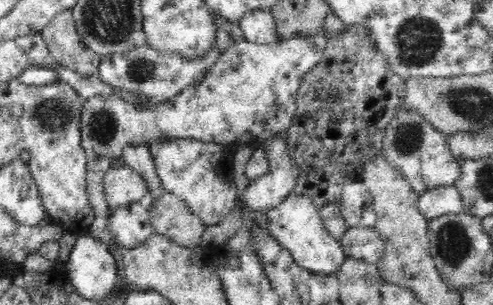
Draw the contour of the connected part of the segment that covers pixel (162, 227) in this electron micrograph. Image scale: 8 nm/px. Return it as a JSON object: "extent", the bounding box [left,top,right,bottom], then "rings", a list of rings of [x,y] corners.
{"extent":[149,192,206,250],"rings":[[[167,192],[158,201],[156,211],[149,211],[153,233],[165,235],[178,246],[197,250],[206,231],[206,222],[178,195]]]}

